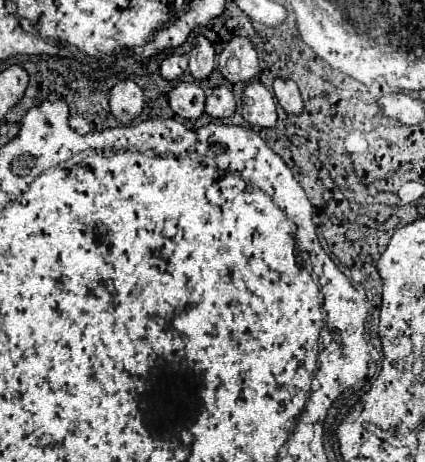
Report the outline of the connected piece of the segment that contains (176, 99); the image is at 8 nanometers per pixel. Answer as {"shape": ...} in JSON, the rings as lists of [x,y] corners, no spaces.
{"shape":[[[182,82],[170,92],[170,108],[186,120],[196,120],[204,112],[204,100],[204,90],[190,82]]]}

